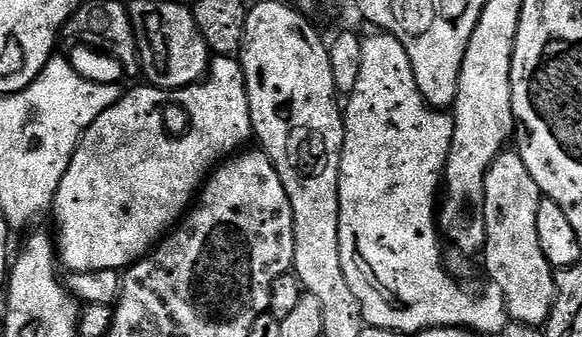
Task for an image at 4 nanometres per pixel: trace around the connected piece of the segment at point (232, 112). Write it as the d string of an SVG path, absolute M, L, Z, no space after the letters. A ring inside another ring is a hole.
M215 55L210 61L209 69L205 76L196 84L190 84L187 88L155 88L153 86L141 86L127 91L108 110L92 122L92 126L86 128L82 135L82 141L74 152L72 162L56 190L56 198L52 209L52 216L58 219L58 232L56 231L56 251L63 269L67 273L95 272L96 270L112 270L118 272L141 260L147 252L151 251L185 217L196 193L201 189L204 181L214 171L215 167L223 160L235 155L243 147L247 139L251 139L254 127L250 117L248 106L248 90L246 89L246 75L242 69L241 59L234 56Z

